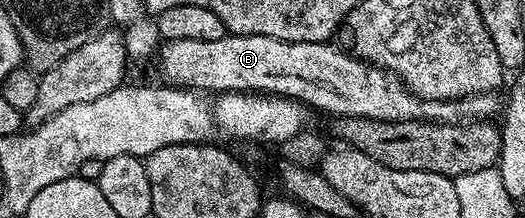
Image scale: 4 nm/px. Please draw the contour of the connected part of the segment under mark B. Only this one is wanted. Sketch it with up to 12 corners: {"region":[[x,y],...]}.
{"region":[[226,33],[161,47],[167,83],[261,92],[326,116],[493,119],[431,102],[330,42]]}

